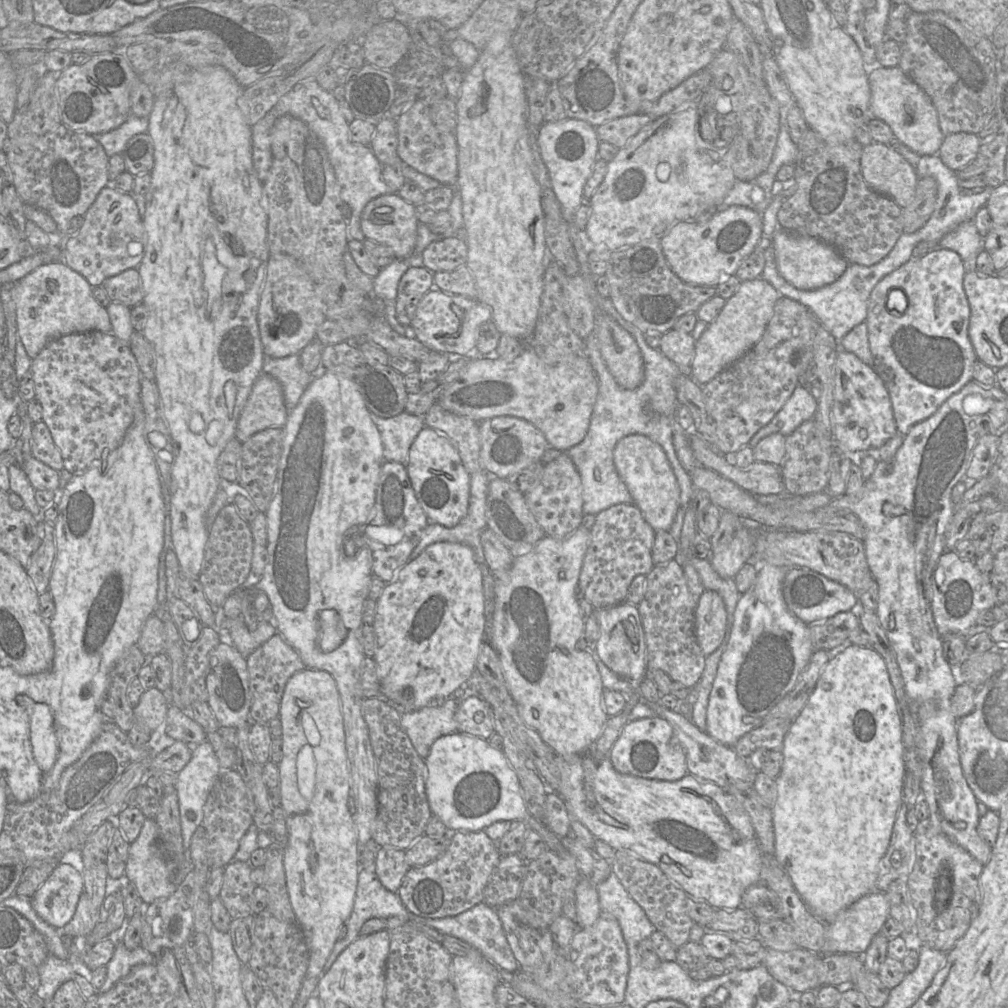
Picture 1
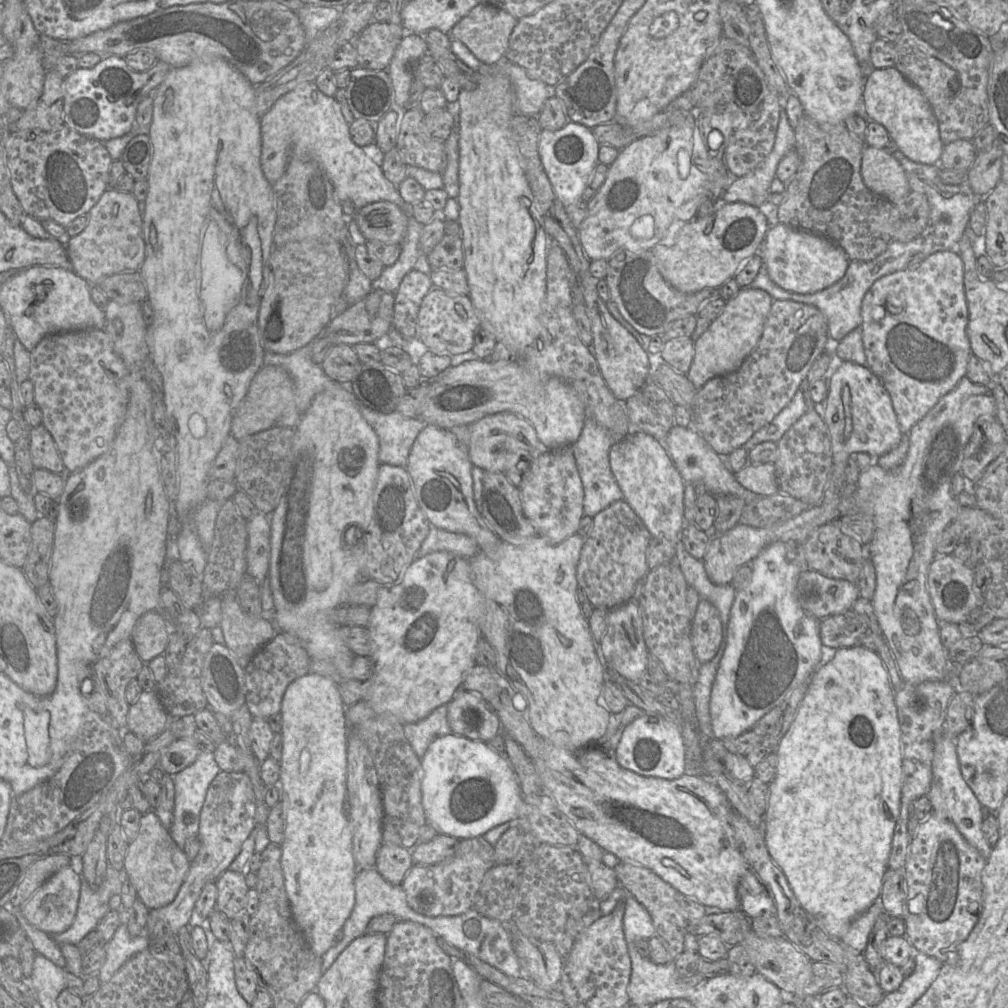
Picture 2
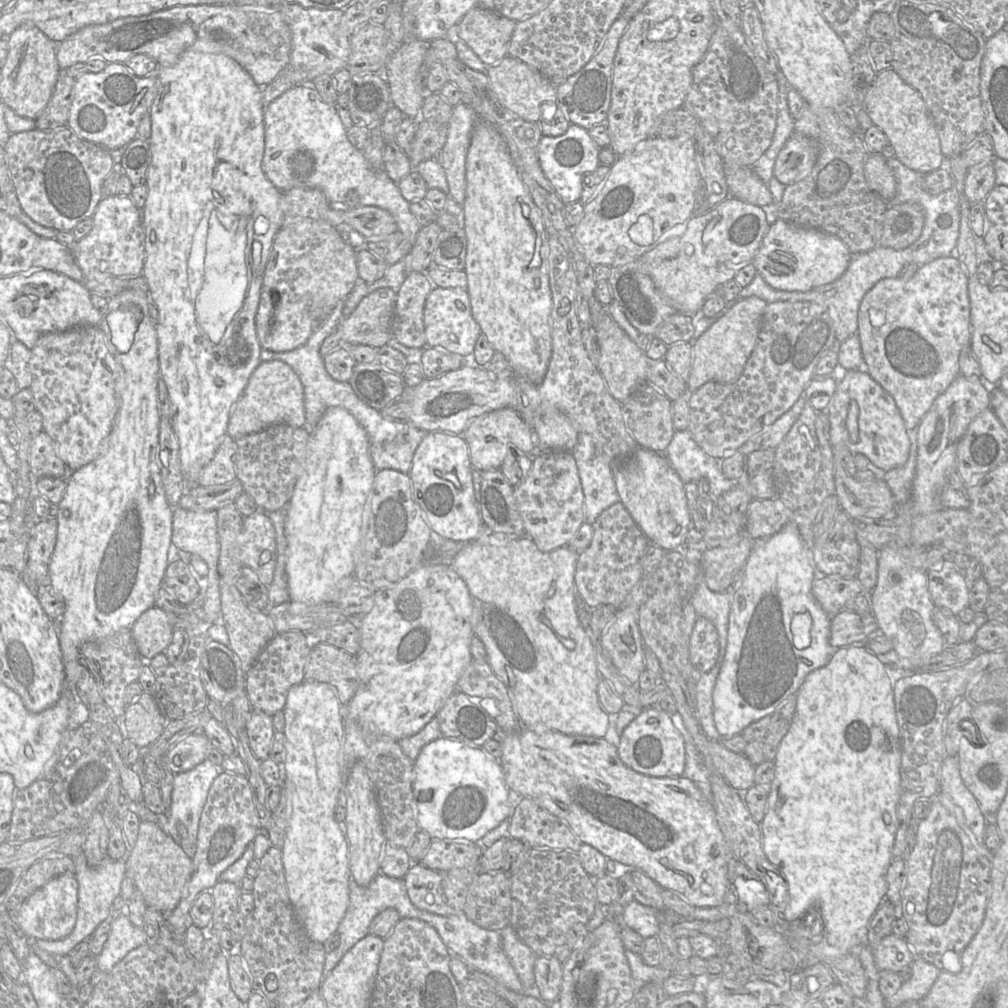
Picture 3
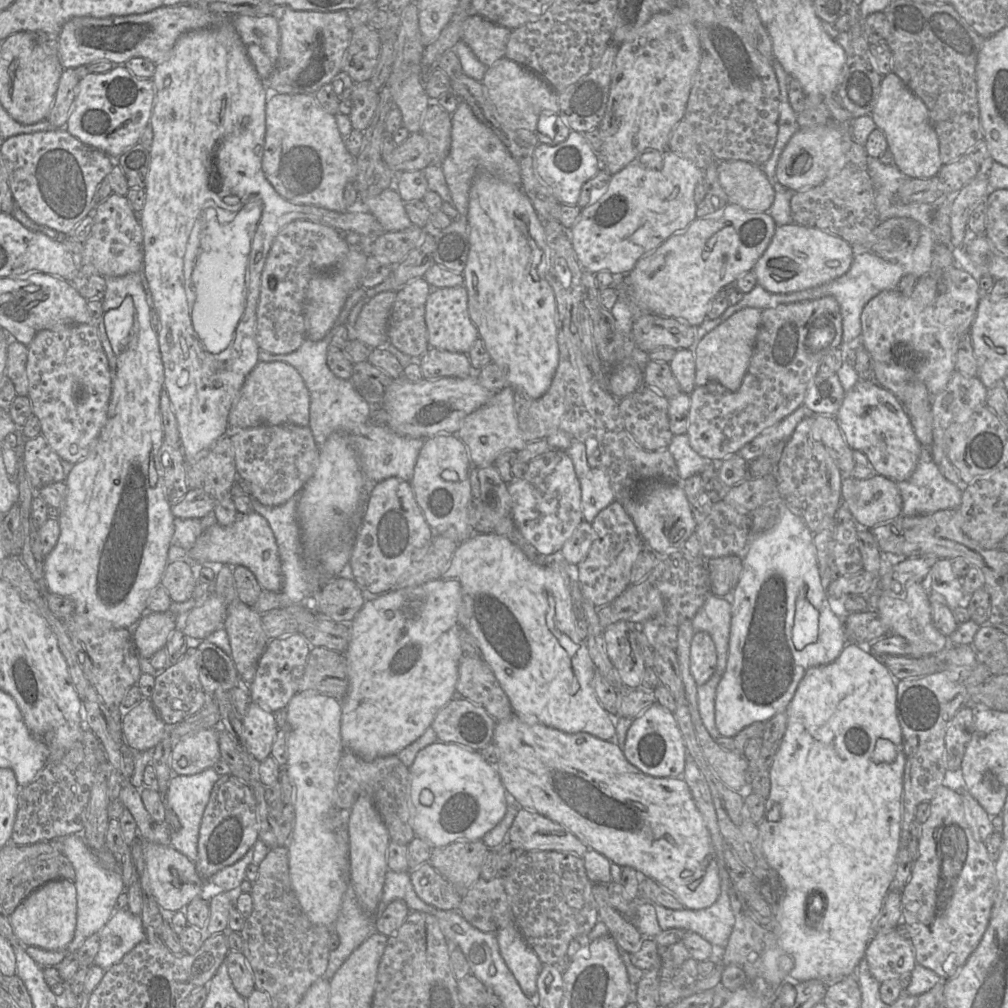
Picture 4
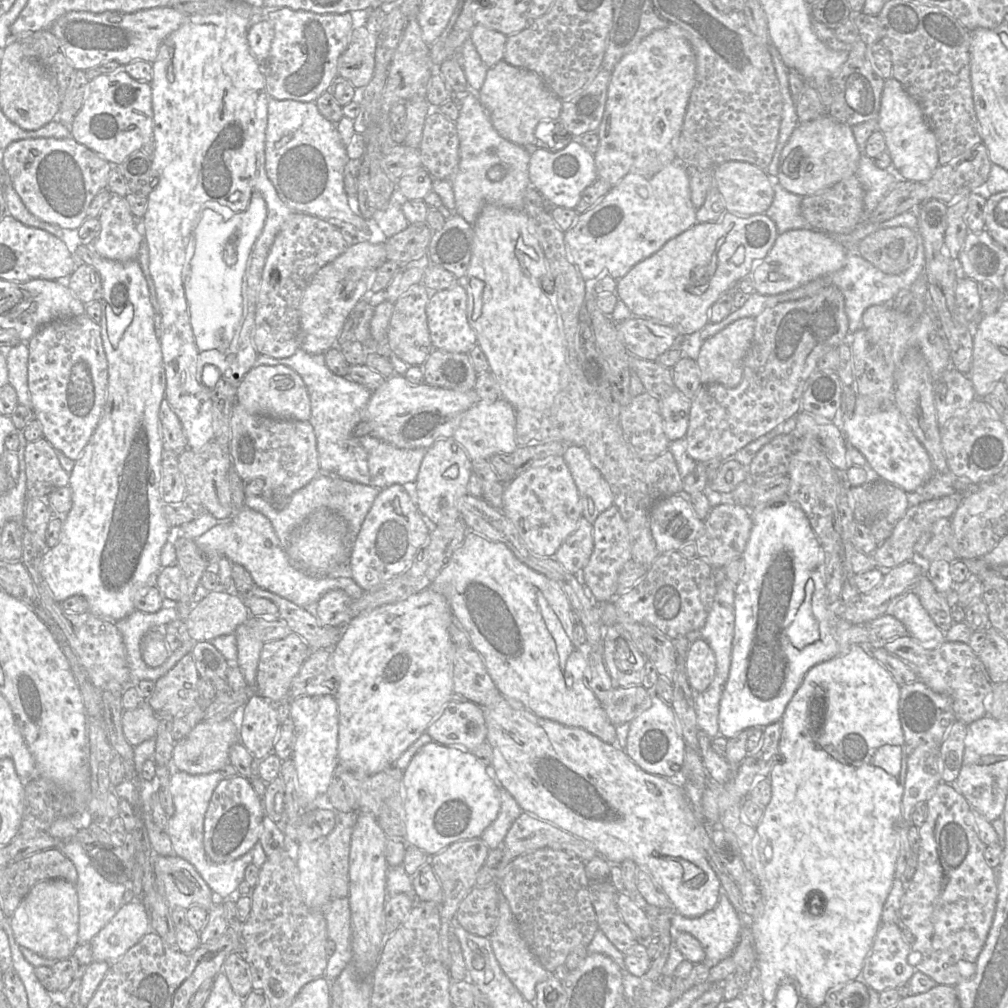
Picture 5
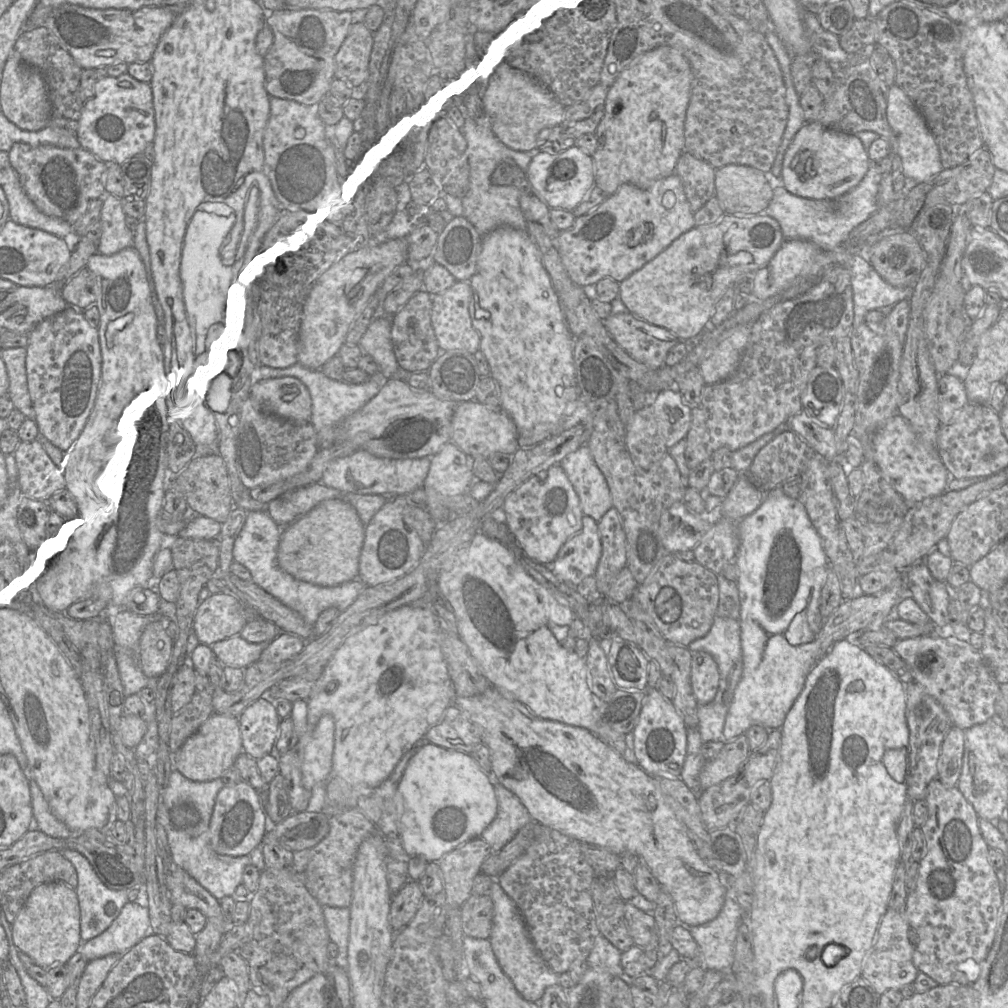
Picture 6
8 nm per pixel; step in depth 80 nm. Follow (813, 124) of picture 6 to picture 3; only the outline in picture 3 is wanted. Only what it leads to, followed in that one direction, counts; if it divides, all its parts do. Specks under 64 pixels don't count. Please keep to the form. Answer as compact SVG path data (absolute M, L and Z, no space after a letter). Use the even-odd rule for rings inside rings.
M794 131L776 158L775 178L784 186L804 179L811 172L817 155L817 142Z

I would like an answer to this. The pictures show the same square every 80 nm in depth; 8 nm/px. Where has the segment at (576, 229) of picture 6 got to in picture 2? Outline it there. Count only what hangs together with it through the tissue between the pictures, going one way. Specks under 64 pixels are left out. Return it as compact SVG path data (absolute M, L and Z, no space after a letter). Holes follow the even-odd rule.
M689 114L682 124L639 138L620 150L577 230L589 260L608 261L622 250L650 250L674 221L697 218L700 203L711 198L712 177L692 163L694 131L694 114Z

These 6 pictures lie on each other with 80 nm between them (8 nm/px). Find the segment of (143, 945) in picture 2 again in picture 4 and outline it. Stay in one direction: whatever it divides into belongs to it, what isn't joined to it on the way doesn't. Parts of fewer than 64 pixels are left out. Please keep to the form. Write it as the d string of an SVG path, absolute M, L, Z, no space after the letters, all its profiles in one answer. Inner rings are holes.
M127 909L116 910L97 933L100 946L94 964L103 970L119 963L138 943L146 939L141 916Z

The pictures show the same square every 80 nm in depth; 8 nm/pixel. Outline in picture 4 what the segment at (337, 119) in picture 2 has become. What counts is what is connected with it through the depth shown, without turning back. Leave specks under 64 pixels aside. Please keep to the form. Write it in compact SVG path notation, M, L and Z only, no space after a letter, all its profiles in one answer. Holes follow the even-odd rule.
M271 93L265 123L262 170L278 194L296 205L347 212L344 189L356 177L356 158L346 149L335 116L321 107L315 94ZM390 187L367 199L365 205L380 224L382 231L392 232L405 230L412 225L404 203L395 187Z

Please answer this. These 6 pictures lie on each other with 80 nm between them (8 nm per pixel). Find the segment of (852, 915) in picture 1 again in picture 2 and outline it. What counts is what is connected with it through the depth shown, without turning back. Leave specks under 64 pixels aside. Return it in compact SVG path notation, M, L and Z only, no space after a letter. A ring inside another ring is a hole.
M878 901L853 919L841 941L859 952L864 952L875 922L882 914L885 912Z

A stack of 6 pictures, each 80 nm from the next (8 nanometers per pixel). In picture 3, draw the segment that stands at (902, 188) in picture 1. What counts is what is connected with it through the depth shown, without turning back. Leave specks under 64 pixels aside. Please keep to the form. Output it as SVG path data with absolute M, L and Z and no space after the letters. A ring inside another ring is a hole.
M870 154L865 162L864 175L870 189L884 200L892 200L897 192L894 174L882 154Z

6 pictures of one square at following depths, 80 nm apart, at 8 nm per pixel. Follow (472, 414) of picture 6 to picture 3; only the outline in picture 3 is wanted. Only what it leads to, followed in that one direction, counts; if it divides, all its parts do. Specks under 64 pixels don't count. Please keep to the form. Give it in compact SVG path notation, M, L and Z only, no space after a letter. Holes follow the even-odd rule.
M511 407L493 410L474 418L469 422L463 431L462 436L469 447L470 462L473 468L480 471L499 469L509 451L522 451L523 453L529 453L532 458L535 458L536 456L535 454L532 454L532 450L536 446L533 429L522 419L519 413Z

